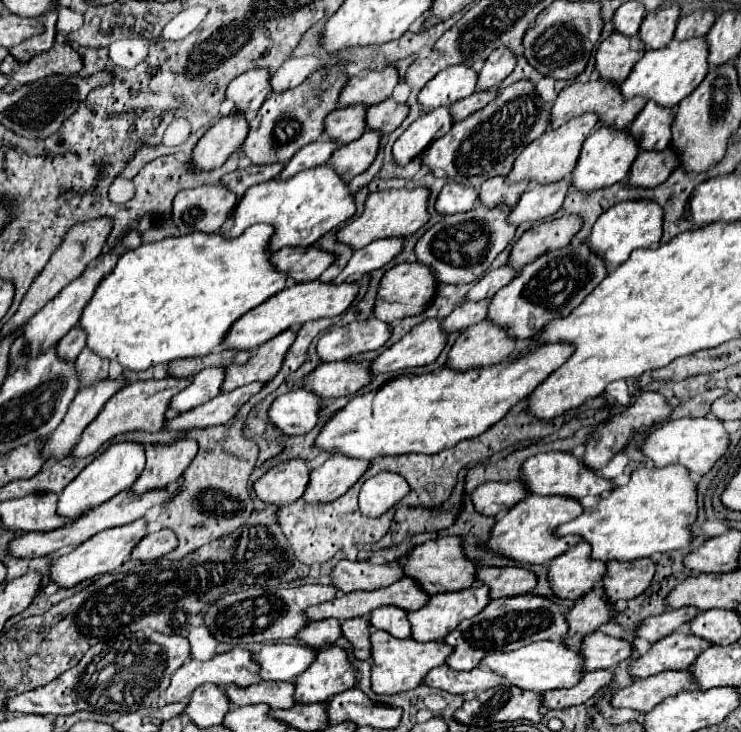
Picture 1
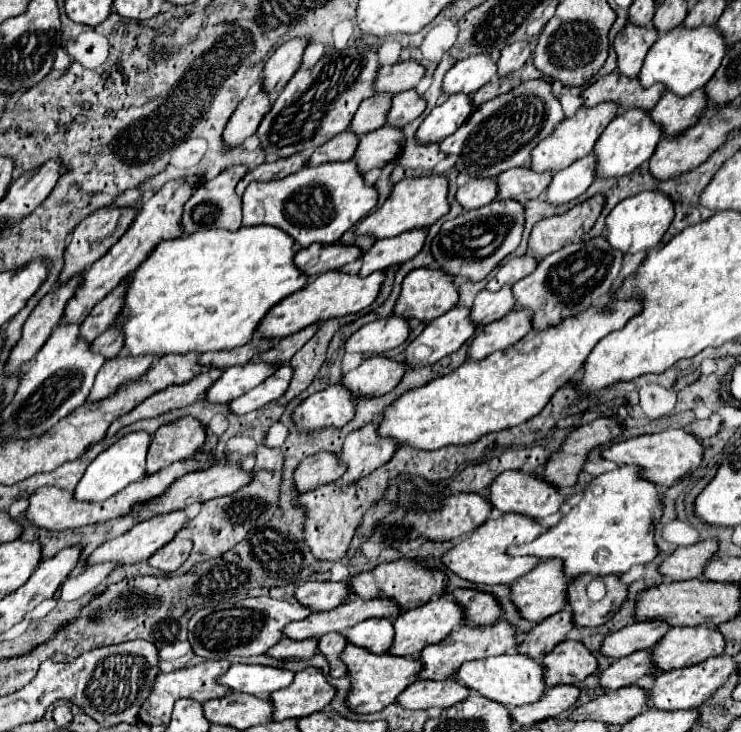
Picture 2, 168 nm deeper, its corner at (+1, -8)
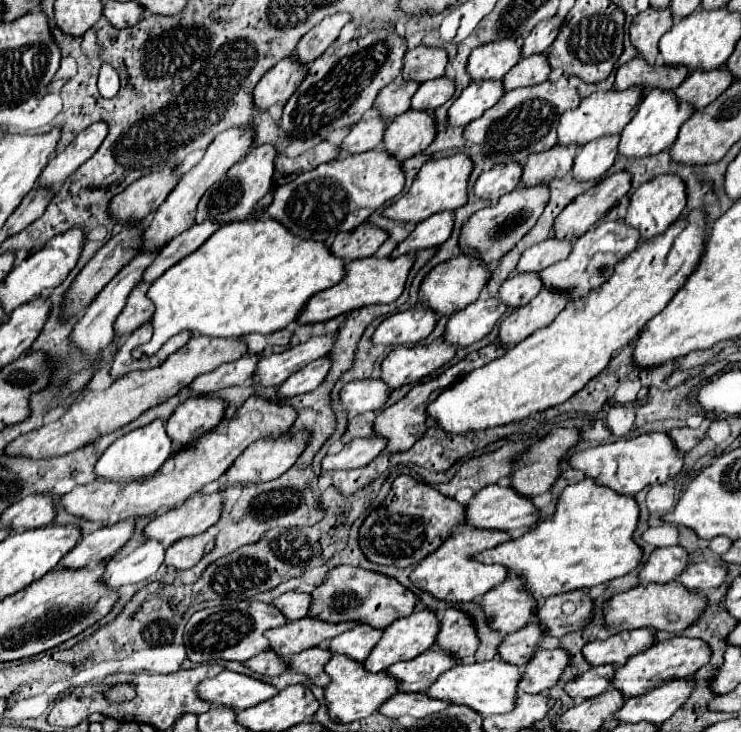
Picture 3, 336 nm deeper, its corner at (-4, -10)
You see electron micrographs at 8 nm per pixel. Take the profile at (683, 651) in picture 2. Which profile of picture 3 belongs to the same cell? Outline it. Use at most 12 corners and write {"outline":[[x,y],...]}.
{"outline":[[701,638],[655,642],[617,668],[613,686],[641,696],[711,660]]}

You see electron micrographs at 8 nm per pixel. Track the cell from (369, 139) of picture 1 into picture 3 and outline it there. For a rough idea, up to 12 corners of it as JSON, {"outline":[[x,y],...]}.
{"outline":[[407,110],[381,148],[403,162],[435,138],[433,112]]}

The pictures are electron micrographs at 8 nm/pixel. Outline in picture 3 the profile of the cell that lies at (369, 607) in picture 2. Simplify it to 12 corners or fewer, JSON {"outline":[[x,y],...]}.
{"outline":[[287,622],[267,630],[271,648],[287,658],[333,640],[361,622]]}

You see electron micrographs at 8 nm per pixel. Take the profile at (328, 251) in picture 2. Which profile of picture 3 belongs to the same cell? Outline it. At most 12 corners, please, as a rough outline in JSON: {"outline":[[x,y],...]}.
{"outline":[[367,222],[339,234],[331,252],[345,262],[369,258],[387,232]]}

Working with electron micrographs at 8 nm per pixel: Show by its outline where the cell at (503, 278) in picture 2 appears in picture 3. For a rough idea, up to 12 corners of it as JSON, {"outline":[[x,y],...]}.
{"outline":[[543,240],[527,248],[515,268],[539,272],[571,252],[569,242]]}

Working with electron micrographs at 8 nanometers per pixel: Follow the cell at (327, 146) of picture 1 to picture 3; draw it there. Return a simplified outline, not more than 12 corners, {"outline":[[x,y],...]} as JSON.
{"outline":[[369,110],[339,144],[341,156],[375,150],[387,120]]}

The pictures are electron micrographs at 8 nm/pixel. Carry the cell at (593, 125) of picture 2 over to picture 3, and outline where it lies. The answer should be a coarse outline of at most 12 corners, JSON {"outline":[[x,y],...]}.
{"outline":[[643,90],[593,92],[563,114],[557,146],[619,134]]}

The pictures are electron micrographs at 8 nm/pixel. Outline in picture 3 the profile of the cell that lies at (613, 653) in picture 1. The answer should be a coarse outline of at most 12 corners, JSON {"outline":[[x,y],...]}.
{"outline":[[565,648],[539,650],[525,668],[521,692],[553,688],[571,664]]}

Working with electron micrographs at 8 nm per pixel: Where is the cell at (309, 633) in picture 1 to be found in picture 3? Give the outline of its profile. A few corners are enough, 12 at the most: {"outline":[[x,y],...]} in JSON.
{"outline":[[275,650],[249,658],[245,666],[257,674],[277,676],[289,670]]}

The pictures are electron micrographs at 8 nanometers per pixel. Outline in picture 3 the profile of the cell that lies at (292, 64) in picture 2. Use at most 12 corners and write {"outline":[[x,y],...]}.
{"outline":[[349,14],[327,16],[297,44],[293,58],[309,64],[319,58]]}

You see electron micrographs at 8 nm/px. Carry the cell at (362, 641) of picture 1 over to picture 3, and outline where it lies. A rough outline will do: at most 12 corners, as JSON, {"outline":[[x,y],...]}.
{"outline":[[315,646],[289,658],[289,666],[319,686],[331,682],[325,672],[331,652]]}

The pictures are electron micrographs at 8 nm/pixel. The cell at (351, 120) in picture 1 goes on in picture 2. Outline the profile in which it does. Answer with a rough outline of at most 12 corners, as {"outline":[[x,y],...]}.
{"outline":[[392,94],[366,98],[352,120],[358,136],[384,126]]}

